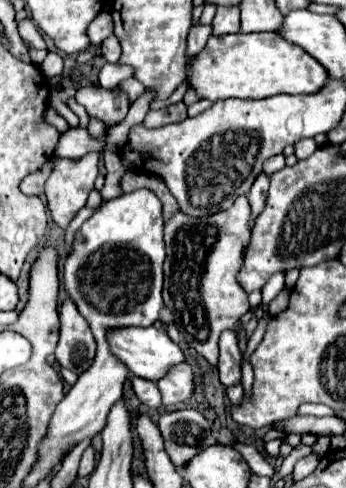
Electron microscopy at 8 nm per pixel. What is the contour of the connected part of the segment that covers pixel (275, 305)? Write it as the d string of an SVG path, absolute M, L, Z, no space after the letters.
M282 289L280 295L270 303L268 313L270 313L272 317L276 317L278 313L282 313L282 311L288 307L288 297L290 297L290 289Z

